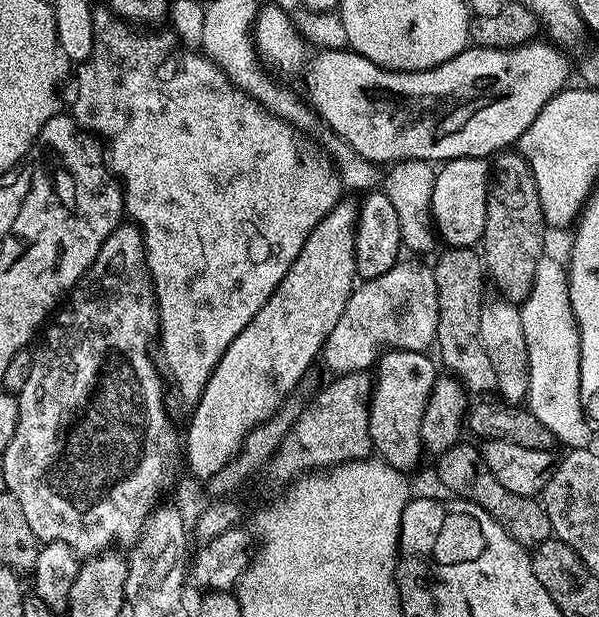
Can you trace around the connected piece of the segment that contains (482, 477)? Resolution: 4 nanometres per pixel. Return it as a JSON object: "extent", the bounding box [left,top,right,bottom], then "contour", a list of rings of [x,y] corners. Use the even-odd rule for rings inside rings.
{"extent":[435,442,552,550],"contour":[[[458,442],[451,449],[440,452],[437,461],[439,465],[436,466],[435,472],[439,475],[440,482],[451,491],[448,493],[452,497],[481,506],[481,510],[492,516],[505,530],[505,534],[513,538],[513,542],[517,542],[525,549],[533,550],[541,542],[552,539],[549,514],[545,514],[542,503],[534,496],[513,494],[513,490],[501,486],[493,470],[489,470],[478,447],[474,448],[471,444]]]}

